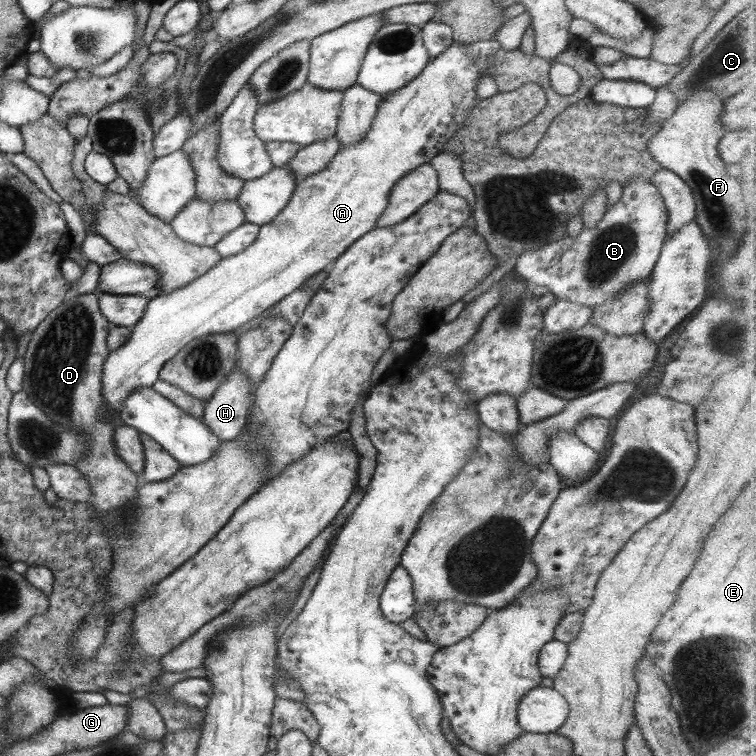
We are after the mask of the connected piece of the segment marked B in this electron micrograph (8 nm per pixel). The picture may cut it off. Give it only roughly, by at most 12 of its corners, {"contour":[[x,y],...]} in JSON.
{"contour":[[625,182],[602,219],[527,249],[529,286],[591,308],[647,279],[662,196]]}

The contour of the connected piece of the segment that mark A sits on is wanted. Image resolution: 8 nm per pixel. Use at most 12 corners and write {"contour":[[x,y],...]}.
{"contour":[[453,41],[365,138],[298,180],[243,252],[151,296],[101,397],[151,387],[373,229],[465,125],[482,72]]}

